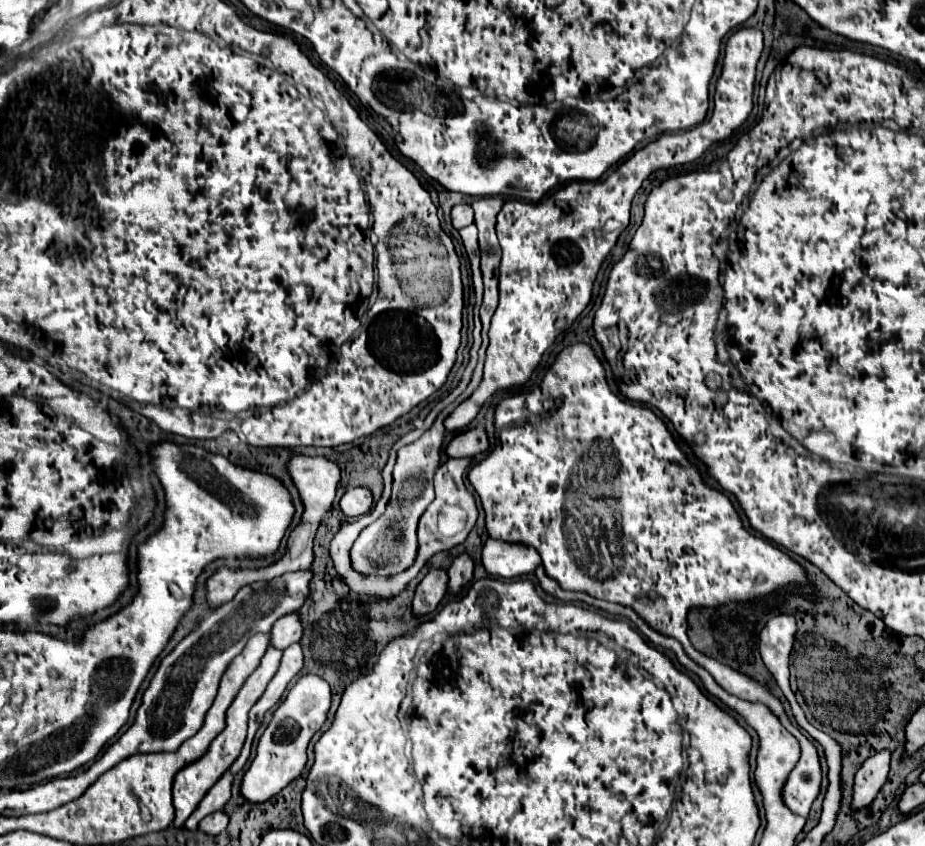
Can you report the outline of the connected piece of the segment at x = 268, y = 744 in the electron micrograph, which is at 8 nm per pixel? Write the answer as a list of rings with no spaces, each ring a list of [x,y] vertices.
[[[303,675],[291,687],[287,699],[275,709],[271,723],[263,731],[255,759],[241,779],[241,795],[249,803],[265,803],[301,775],[307,763],[307,745],[311,737],[323,727],[327,711],[331,707],[331,687],[317,675]]]

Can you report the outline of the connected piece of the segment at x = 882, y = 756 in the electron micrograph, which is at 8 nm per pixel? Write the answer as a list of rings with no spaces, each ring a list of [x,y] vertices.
[[[879,751],[877,755],[869,757],[859,771],[855,773],[855,783],[853,783],[853,797],[851,797],[851,809],[859,811],[861,807],[867,807],[883,783],[887,781],[889,773],[889,761],[891,753],[889,751]]]

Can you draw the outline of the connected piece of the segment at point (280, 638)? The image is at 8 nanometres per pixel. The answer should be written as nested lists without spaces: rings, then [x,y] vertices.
[[[291,613],[291,615],[285,615],[281,617],[273,629],[271,629],[271,637],[269,637],[269,647],[275,647],[275,649],[287,649],[289,645],[297,643],[303,635],[303,627],[299,623],[299,617],[297,613]]]

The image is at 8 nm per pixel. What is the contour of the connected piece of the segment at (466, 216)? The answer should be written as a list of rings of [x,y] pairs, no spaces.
[[[467,203],[455,205],[451,209],[451,223],[453,223],[455,229],[463,229],[463,227],[471,225],[473,223],[473,209],[471,209],[471,205],[467,205]]]

